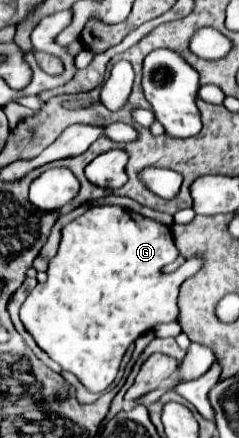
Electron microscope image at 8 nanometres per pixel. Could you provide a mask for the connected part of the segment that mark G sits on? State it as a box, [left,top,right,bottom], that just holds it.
[21,205,202,393]

